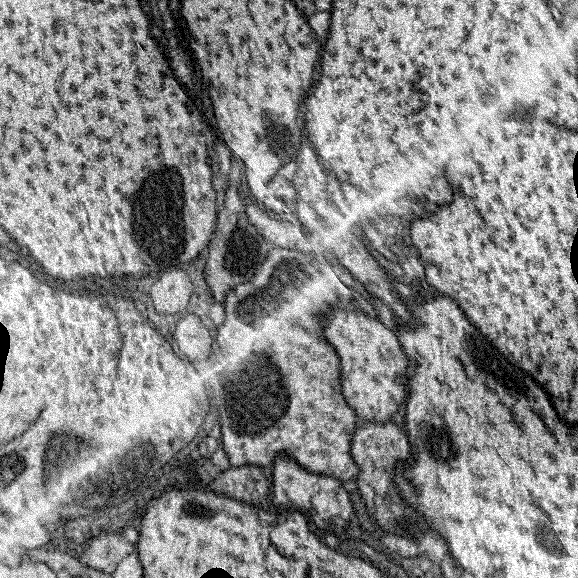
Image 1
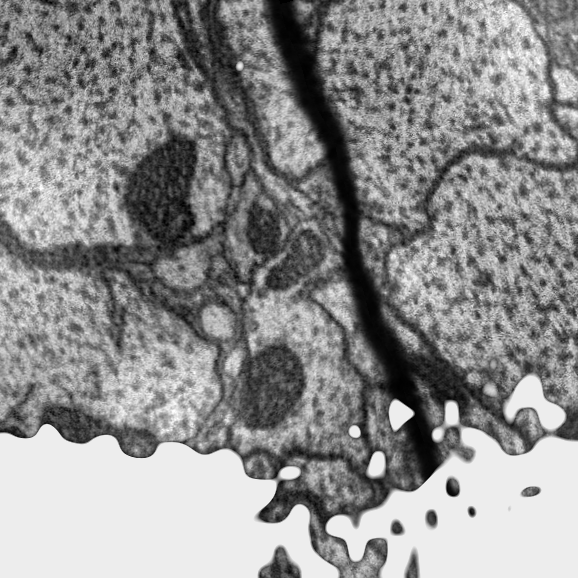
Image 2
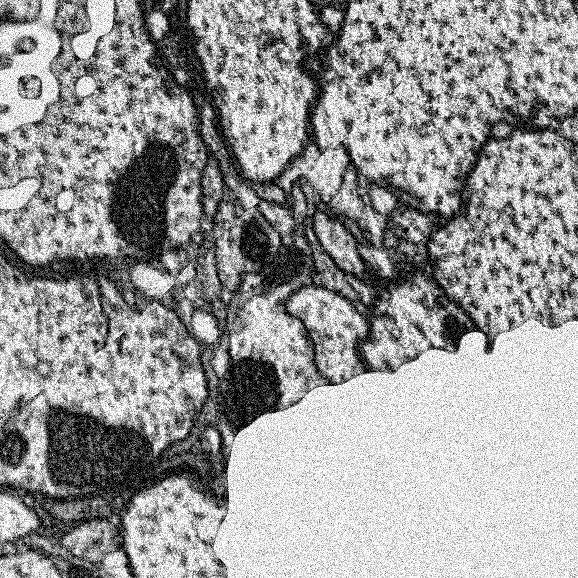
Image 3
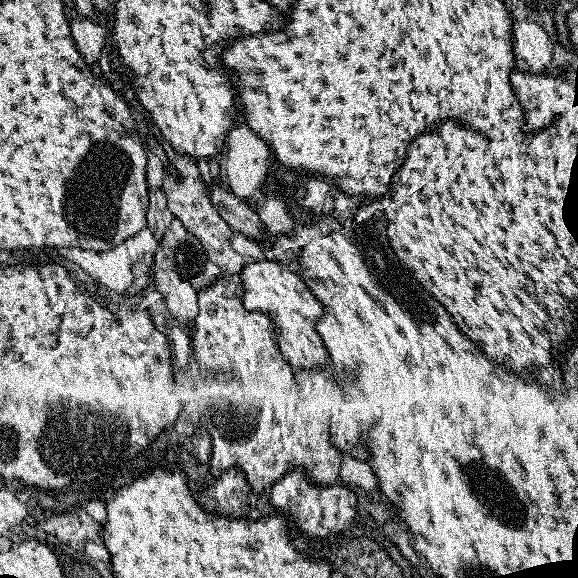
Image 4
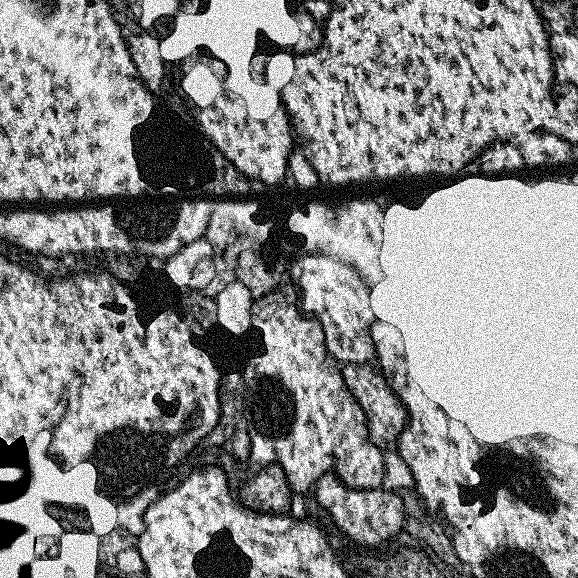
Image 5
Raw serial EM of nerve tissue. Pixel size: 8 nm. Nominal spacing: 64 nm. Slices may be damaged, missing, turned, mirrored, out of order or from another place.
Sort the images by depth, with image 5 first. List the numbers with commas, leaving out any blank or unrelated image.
5, 4, 3, 2, 1

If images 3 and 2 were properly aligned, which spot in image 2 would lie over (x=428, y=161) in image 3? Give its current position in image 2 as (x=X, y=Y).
(x=391, y=178)

